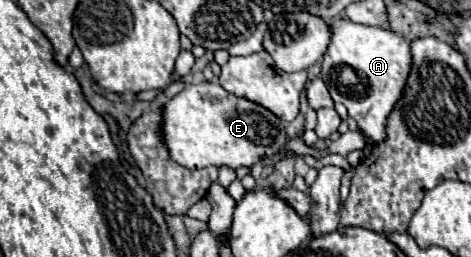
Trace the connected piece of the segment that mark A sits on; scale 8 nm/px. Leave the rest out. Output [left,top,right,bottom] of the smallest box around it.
[322,18,410,140]

